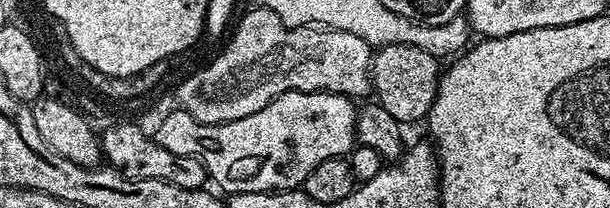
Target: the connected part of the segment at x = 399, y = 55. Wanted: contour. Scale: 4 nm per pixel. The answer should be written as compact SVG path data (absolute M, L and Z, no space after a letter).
M382 45L372 54L372 87L375 100L394 119L402 123L408 121L423 122L428 116L430 107L434 107L434 99L438 95L442 65L430 51L422 51L422 47L413 45Z

